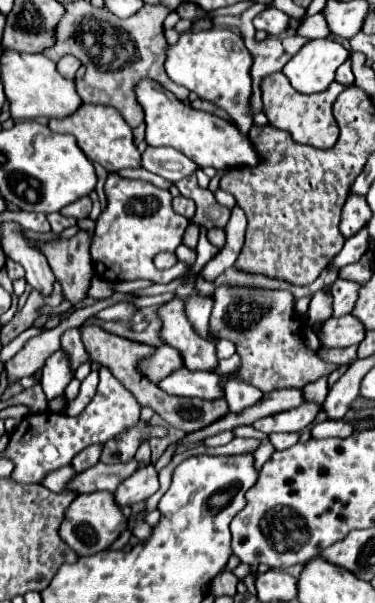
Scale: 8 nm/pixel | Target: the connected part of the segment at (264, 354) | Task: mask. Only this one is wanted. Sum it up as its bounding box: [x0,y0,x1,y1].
[212,286,336,394]

